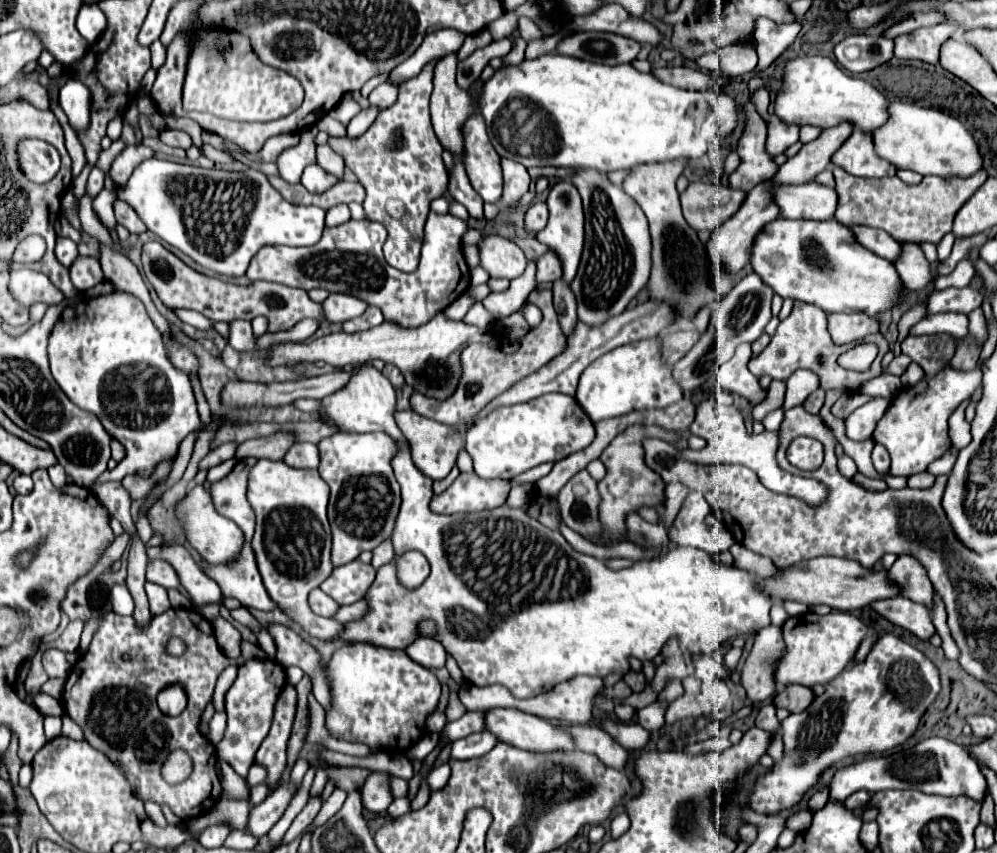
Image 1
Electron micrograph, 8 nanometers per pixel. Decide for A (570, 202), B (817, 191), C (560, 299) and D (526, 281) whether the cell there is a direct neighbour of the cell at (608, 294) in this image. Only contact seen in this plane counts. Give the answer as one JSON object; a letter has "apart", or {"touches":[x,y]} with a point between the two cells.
{"A":{"touches":[583,228]},"B":"apart","C":{"touches":[575,299]},"D":"apart"}

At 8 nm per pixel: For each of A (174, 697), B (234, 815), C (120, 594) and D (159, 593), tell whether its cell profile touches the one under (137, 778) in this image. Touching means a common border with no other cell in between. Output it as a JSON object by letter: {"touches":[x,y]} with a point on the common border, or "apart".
{"A":{"touches":[164,688]},"B":{"touches":[206,811]},"C":{"touches":[121,615]},"D":{"touches":[162,613]}}

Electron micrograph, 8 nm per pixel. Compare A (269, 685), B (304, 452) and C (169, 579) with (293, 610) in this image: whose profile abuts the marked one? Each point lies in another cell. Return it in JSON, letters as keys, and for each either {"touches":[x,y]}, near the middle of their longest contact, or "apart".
{"A":"apart","B":{"touches":[298,467]},"C":"apart"}

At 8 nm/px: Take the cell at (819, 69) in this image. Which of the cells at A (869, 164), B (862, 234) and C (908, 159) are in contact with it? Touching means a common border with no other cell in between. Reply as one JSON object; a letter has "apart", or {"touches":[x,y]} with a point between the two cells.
{"A":{"touches":[862,129]},"B":"apart","C":{"touches":[885,120]}}

